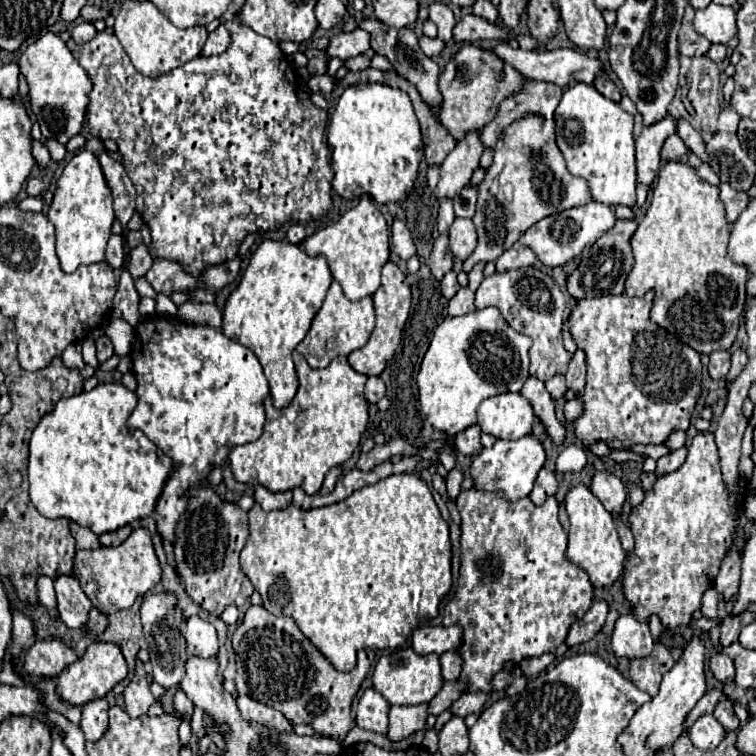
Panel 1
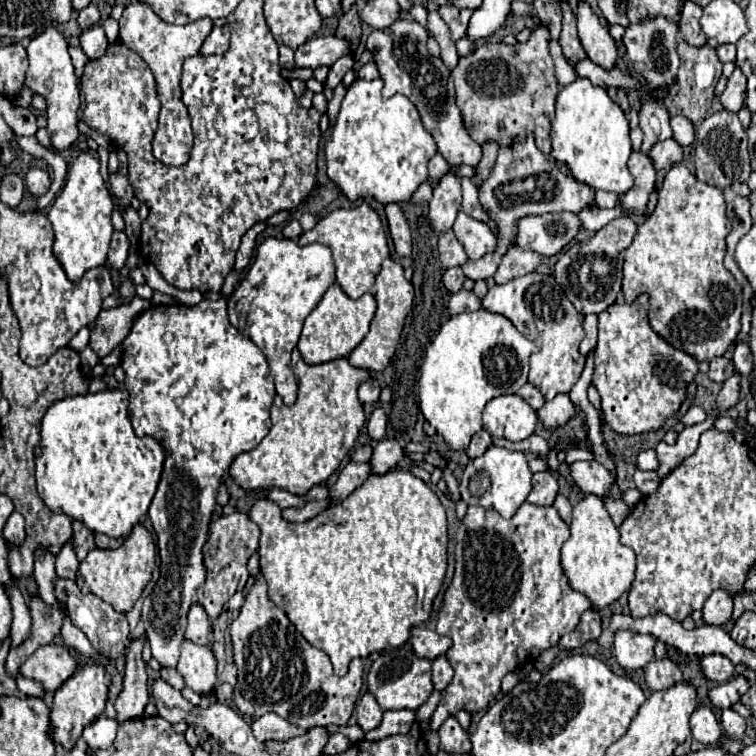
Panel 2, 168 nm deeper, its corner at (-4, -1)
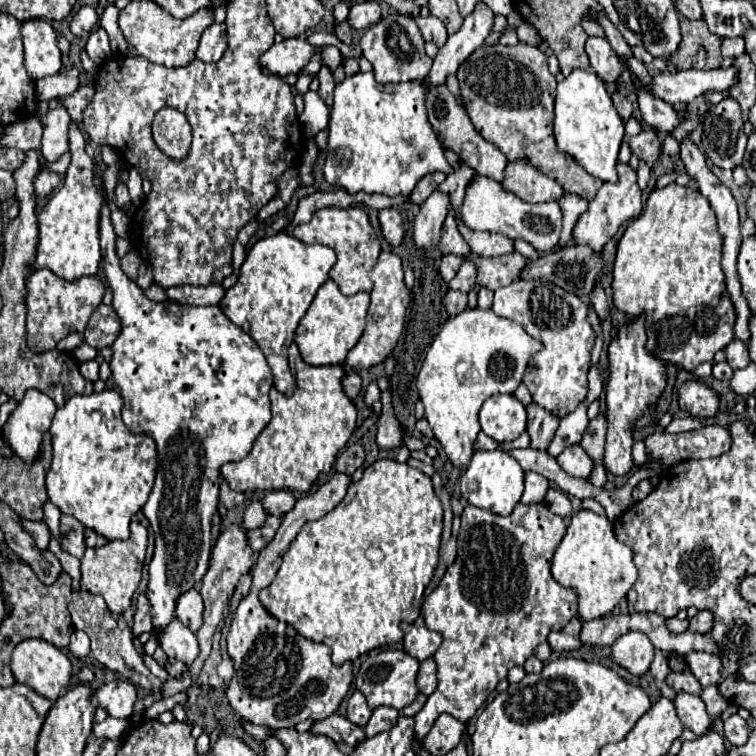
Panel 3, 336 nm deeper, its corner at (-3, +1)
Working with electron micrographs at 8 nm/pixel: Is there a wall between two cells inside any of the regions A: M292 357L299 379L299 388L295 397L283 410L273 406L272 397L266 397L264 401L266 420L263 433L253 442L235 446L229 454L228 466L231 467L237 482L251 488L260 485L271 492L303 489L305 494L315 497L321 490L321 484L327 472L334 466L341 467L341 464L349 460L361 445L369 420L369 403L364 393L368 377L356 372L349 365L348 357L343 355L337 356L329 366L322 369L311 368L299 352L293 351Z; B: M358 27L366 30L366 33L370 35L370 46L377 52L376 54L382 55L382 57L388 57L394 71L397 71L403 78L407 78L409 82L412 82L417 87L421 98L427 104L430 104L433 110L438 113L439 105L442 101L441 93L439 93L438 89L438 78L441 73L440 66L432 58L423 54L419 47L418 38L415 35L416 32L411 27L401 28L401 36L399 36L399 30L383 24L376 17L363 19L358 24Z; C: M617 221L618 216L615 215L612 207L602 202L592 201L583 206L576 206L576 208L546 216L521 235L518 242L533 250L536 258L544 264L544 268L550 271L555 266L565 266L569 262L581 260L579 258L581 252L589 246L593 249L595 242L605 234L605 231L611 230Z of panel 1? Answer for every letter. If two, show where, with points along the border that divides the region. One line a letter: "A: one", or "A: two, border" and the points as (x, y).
A: one
B: one
C: one

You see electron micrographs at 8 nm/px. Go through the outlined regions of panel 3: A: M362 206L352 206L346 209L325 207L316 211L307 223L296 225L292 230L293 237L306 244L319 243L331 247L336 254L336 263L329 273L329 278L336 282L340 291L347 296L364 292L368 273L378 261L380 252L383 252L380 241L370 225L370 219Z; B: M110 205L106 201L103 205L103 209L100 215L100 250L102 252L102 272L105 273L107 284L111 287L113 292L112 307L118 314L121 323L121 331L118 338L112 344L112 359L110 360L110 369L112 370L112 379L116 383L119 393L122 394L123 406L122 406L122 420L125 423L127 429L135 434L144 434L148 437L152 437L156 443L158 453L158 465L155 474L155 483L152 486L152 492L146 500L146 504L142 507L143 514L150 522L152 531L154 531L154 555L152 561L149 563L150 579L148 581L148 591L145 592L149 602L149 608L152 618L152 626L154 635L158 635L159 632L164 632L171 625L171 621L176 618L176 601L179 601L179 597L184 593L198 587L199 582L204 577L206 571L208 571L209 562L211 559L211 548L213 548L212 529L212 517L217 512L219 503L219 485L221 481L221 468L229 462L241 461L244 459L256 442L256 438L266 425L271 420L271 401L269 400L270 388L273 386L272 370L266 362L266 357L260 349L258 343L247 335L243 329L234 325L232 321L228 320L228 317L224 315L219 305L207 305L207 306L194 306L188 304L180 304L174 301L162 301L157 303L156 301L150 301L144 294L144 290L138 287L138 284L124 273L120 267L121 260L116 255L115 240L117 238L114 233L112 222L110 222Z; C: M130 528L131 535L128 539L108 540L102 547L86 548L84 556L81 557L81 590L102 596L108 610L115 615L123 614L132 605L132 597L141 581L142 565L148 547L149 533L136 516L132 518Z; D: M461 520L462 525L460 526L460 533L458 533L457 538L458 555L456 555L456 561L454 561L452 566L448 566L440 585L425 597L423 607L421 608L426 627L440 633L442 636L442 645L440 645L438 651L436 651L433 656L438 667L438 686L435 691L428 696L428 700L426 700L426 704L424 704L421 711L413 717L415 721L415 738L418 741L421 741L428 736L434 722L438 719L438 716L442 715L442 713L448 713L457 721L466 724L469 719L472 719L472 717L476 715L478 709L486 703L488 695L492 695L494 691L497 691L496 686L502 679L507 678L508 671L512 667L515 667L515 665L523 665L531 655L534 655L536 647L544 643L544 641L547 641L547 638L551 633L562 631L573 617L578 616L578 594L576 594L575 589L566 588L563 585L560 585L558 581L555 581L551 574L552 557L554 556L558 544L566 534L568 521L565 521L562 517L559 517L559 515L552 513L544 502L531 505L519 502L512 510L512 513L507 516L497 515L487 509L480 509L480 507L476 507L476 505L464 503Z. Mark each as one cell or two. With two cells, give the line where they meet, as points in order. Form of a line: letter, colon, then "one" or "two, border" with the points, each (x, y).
A: one
B: one
C: one
D: one

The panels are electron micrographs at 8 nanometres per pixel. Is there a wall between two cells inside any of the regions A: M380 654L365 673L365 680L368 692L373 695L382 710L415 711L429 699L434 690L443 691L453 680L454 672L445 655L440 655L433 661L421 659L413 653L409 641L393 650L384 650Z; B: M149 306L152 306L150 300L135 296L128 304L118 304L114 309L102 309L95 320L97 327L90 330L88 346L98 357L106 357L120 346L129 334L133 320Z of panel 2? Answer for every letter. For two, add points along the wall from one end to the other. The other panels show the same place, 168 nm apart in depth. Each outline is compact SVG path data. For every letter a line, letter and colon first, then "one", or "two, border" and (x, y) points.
A: two, border (431, 661), (429, 674), (434, 689)
B: one

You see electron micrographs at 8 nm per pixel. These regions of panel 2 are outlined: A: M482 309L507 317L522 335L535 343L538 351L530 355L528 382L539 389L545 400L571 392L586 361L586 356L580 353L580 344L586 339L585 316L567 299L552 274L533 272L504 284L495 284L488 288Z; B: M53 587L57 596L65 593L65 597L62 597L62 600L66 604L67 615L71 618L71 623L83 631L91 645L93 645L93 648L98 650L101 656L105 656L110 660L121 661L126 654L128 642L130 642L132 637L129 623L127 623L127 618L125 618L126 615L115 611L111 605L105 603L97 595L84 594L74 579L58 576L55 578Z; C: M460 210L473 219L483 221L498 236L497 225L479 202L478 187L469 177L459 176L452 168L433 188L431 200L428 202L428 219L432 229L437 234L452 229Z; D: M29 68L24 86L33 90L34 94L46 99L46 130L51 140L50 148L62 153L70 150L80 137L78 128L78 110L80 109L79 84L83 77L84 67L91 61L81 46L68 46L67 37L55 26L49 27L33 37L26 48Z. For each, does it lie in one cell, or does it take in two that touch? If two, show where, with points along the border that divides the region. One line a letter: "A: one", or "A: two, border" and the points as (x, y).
A: one
B: one
C: two, border (458, 175), (461, 192), (462, 209)
D: two, border (68, 46), (66, 50), (71, 61), (70, 63), (79, 79)

